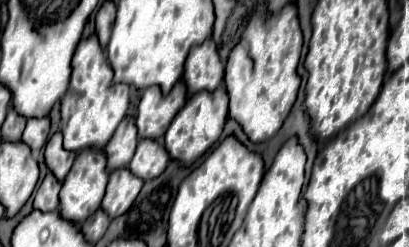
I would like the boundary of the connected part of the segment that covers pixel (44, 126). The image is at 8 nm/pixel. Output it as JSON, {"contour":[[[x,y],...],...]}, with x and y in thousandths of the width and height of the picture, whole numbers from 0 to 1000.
{"contour":[[[71,478],[61,534],[56,534],[56,575],[76,591],[81,615],[95,615],[120,559],[120,478]]]}

